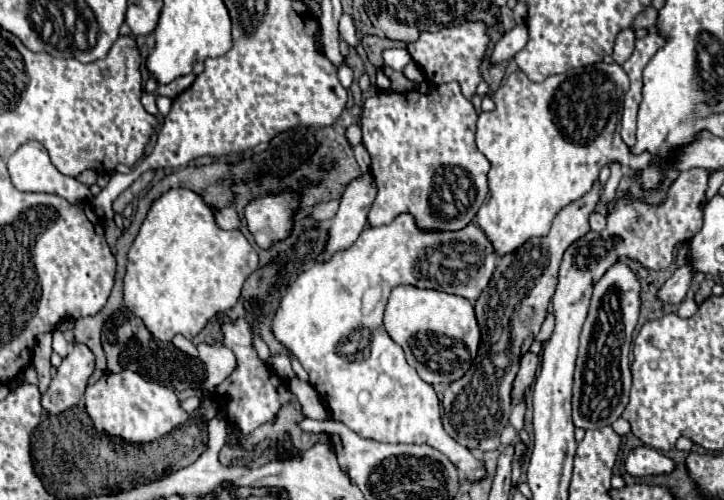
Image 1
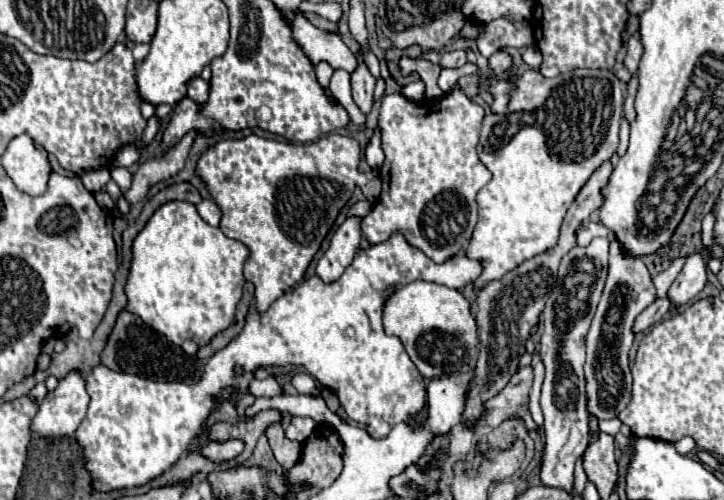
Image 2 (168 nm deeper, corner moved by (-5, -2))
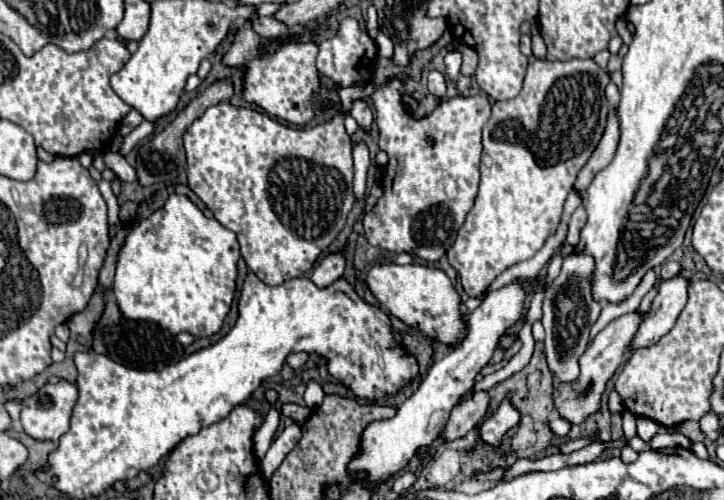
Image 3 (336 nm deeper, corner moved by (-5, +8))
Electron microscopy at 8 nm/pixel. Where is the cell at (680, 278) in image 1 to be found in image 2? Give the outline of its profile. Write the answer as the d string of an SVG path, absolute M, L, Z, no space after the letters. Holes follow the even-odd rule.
M658 297L650 307L646 307L646 309L638 315L638 319L636 319L636 323L634 323L634 331L640 333L640 331L648 329L650 325L658 323L668 311L670 311L670 299L668 299L668 297Z

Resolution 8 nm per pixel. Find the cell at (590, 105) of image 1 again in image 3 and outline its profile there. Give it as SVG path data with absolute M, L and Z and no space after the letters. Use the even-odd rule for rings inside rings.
M536 59L528 65L522 91L508 101L492 107L492 117L484 127L484 151L480 165L480 191L472 211L466 215L454 245L448 249L448 261L458 271L460 283L470 297L484 297L490 283L514 263L536 255L544 241L556 231L564 201L574 187L578 171L590 159L598 145L608 117L608 99L604 89L610 75L592 59L546 61Z

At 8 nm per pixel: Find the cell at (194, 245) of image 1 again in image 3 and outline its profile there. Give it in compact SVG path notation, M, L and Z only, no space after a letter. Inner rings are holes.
M170 195L162 209L130 225L118 253L112 291L126 319L152 321L172 335L186 331L210 337L220 331L230 311L238 259L240 245L230 229L204 217L186 195Z

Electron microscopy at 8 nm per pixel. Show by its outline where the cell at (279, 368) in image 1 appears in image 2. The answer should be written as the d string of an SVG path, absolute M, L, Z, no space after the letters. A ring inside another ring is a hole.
M294 373L292 375L292 385L296 387L298 393L308 393L308 395L316 393L316 381L308 373Z

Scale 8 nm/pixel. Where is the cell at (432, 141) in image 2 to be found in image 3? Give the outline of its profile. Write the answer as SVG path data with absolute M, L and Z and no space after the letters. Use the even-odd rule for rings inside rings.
M392 79L382 85L374 85L372 103L376 109L376 123L380 129L380 149L390 157L384 169L382 187L384 195L378 199L374 209L364 217L366 239L392 253L414 253L424 261L438 261L446 255L448 247L454 243L458 229L462 227L468 211L474 205L480 181L480 155L482 155L482 127L490 119L490 103L486 95L474 97L454 97L442 101L428 117L414 119L400 101L402 83Z

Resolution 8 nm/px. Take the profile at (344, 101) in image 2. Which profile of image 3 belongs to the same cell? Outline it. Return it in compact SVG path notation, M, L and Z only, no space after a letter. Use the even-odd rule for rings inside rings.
M360 143L354 149L354 199L362 201L366 193L366 171L368 171L370 159L368 159L368 149Z

